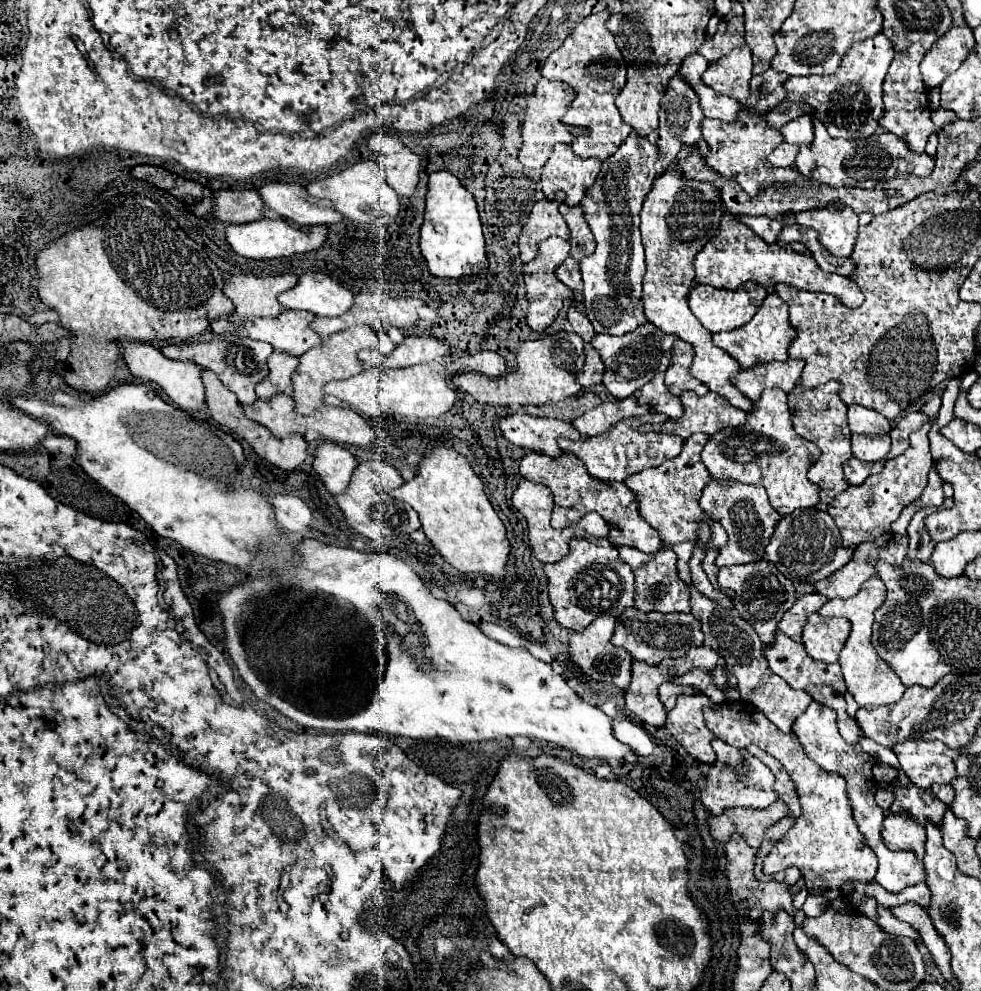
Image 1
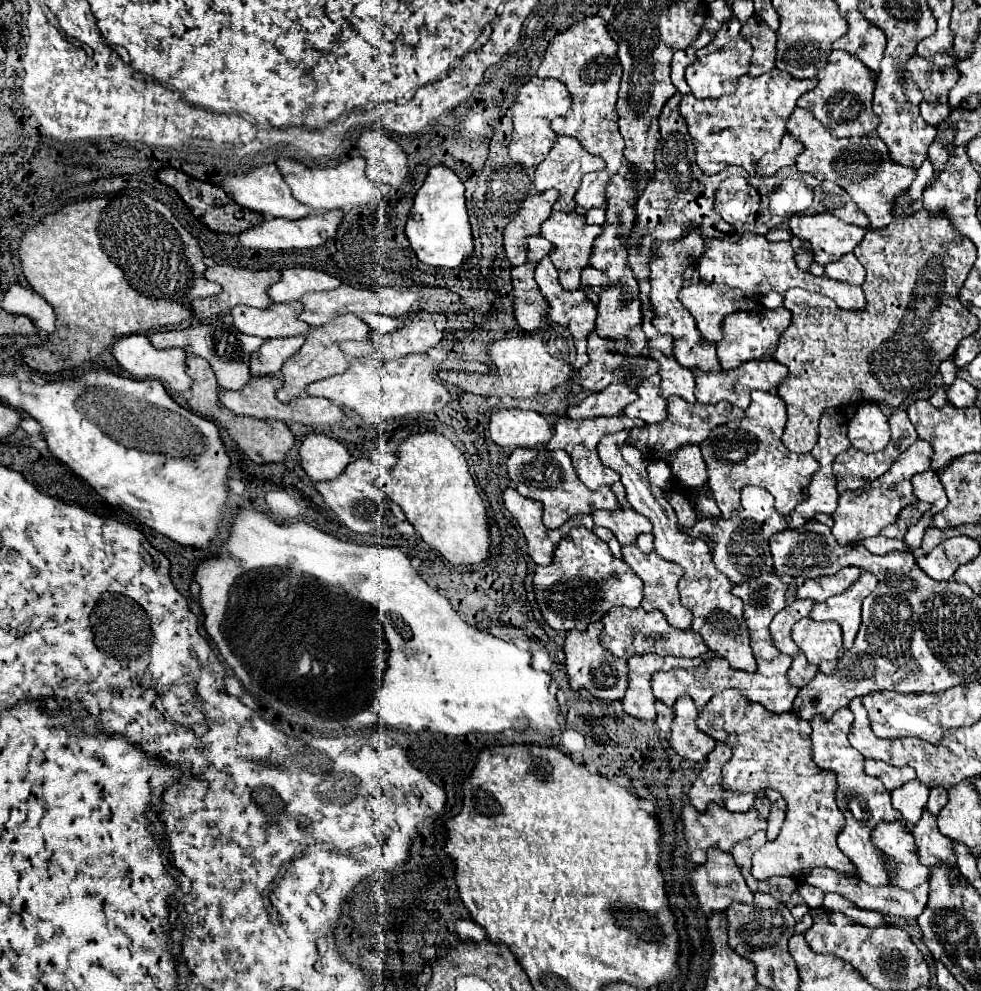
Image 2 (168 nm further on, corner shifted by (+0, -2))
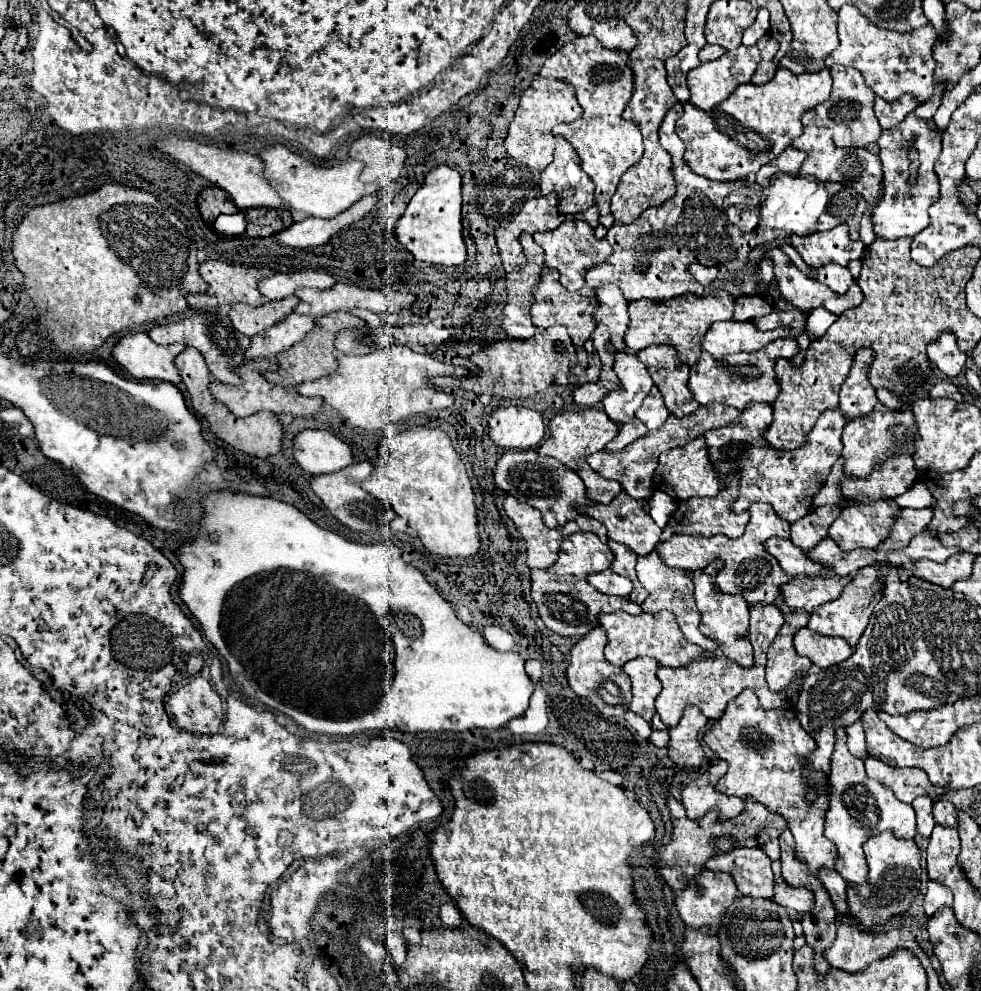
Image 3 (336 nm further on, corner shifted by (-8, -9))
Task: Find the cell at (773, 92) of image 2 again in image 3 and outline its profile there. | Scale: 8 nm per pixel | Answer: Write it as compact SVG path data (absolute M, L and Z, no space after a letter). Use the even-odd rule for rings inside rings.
M779 68L775 76L765 84L743 84L725 102L709 112L683 104L685 114L677 120L675 132L685 142L685 164L717 182L737 180L741 176L755 174L771 158L777 158L797 134L801 134L801 114L809 108L825 102L831 94L829 68L819 72L805 72L801 76Z

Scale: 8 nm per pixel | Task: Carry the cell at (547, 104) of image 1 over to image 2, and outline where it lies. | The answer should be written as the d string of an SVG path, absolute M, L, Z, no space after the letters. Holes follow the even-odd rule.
M531 77L527 85L521 87L515 103L513 103L513 141L508 147L509 157L519 165L537 167L549 155L551 147L557 141L557 133L551 129L551 121L559 115L565 115L571 107L573 99L565 87L565 83L555 79L539 79Z

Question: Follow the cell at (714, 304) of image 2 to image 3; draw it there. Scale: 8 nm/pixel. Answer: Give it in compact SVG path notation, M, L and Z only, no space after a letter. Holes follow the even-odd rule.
M725 290L711 292L703 298L693 294L681 294L665 302L649 302L649 300L629 302L629 328L623 340L627 348L635 352L651 344L669 344L677 350L677 356L681 362L685 362L687 366L693 366L701 356L701 338L705 336L705 330L709 330L709 326L717 320L731 320L733 306L735 306L735 300Z

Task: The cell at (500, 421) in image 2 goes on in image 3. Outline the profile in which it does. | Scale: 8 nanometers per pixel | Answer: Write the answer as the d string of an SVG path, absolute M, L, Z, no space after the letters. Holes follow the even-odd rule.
M497 408L489 414L489 438L505 450L537 448L545 436L541 414L531 408Z

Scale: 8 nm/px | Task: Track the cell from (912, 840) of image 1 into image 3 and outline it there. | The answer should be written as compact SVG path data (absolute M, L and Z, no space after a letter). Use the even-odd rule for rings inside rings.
M889 832L869 838L863 844L863 852L867 858L869 876L867 884L847 884L847 916L855 918L865 928L873 928L883 926L893 916L901 916L907 912L921 888L921 856L913 840L901 842Z

